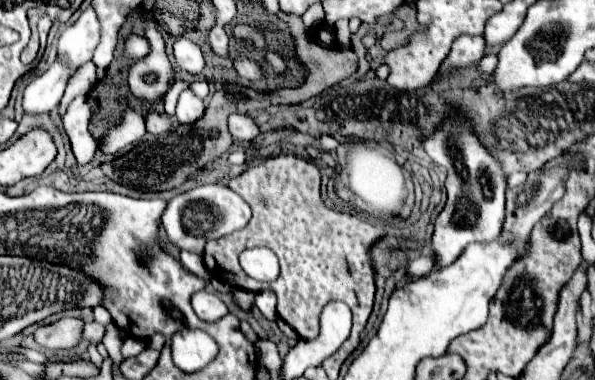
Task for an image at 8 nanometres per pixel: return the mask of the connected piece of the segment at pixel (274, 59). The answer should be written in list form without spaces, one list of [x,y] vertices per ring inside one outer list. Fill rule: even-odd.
[[[272,50],[266,52],[266,62],[272,66],[272,70],[274,70],[276,74],[282,74],[282,72],[286,70],[286,62],[284,62],[276,52],[272,52]]]

